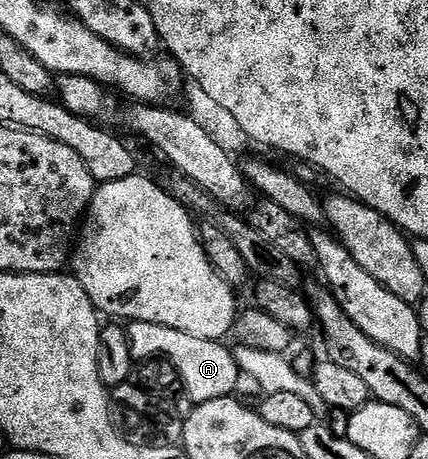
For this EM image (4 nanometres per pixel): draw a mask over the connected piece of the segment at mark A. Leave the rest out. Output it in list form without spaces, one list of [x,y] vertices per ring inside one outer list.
[[[130,322],[126,326],[131,360],[142,363],[152,359],[166,359],[177,367],[182,392],[190,395],[192,402],[208,401],[232,396],[241,380],[241,372],[235,361],[234,352],[226,349],[223,341],[197,339],[185,335],[185,331],[173,331],[173,327],[161,327],[157,323]]]

